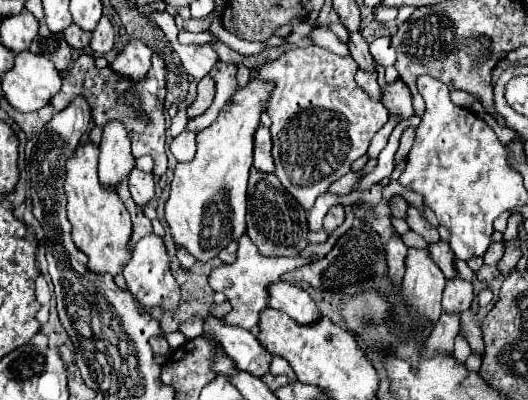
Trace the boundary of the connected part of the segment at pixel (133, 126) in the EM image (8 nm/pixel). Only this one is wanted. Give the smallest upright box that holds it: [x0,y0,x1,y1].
[51,53,167,177]

